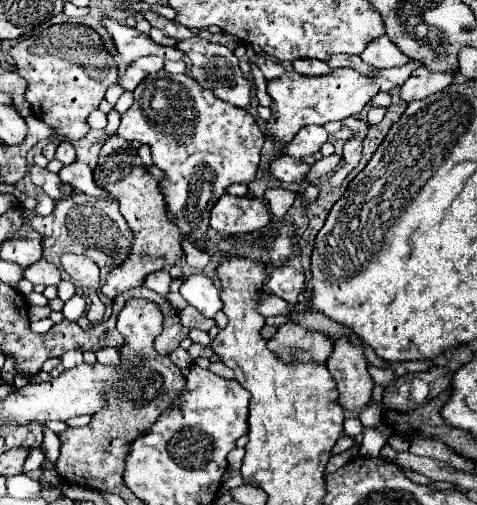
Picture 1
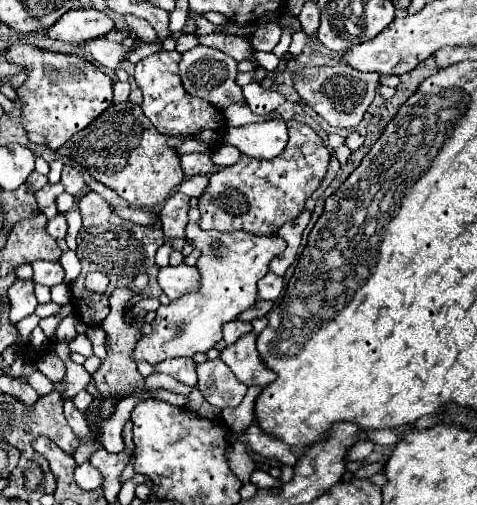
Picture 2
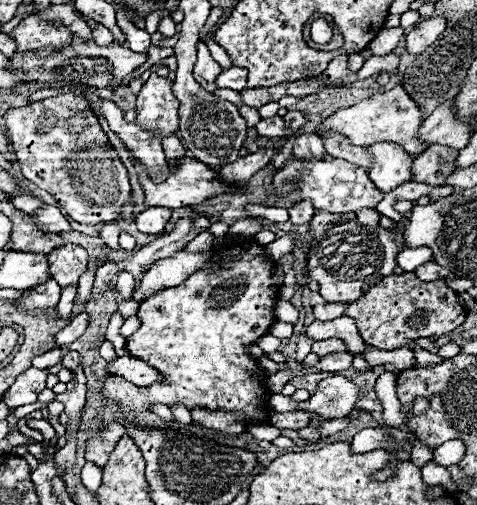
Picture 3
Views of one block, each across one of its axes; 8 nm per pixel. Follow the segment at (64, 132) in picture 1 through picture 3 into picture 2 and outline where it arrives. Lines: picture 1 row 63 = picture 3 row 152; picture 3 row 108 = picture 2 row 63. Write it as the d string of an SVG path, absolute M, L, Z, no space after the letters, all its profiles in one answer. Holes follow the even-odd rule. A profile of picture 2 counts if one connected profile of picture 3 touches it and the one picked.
M22 42L10 44L4 56L8 62L18 64L28 72L26 82L16 90L22 102L24 130L46 136L52 150L66 144L112 104L112 80L82 56L50 52Z

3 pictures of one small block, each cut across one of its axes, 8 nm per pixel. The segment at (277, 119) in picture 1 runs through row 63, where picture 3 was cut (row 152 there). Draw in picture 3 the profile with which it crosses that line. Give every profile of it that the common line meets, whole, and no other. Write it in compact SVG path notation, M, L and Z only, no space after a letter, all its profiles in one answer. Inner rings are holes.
M400 76L400 82L396 88L382 92L382 94L374 94L368 100L362 100L354 106L334 112L322 124L318 124L316 132L322 136L322 132L326 132L326 130L336 130L336 132L348 136L348 140L354 146L374 144L376 140L388 140L388 142L400 144L408 154L416 154L416 152L424 150L424 140L418 138L418 130L420 130L422 122L424 122L424 118L422 118L420 106L406 94L406 90L402 88L402 76Z

